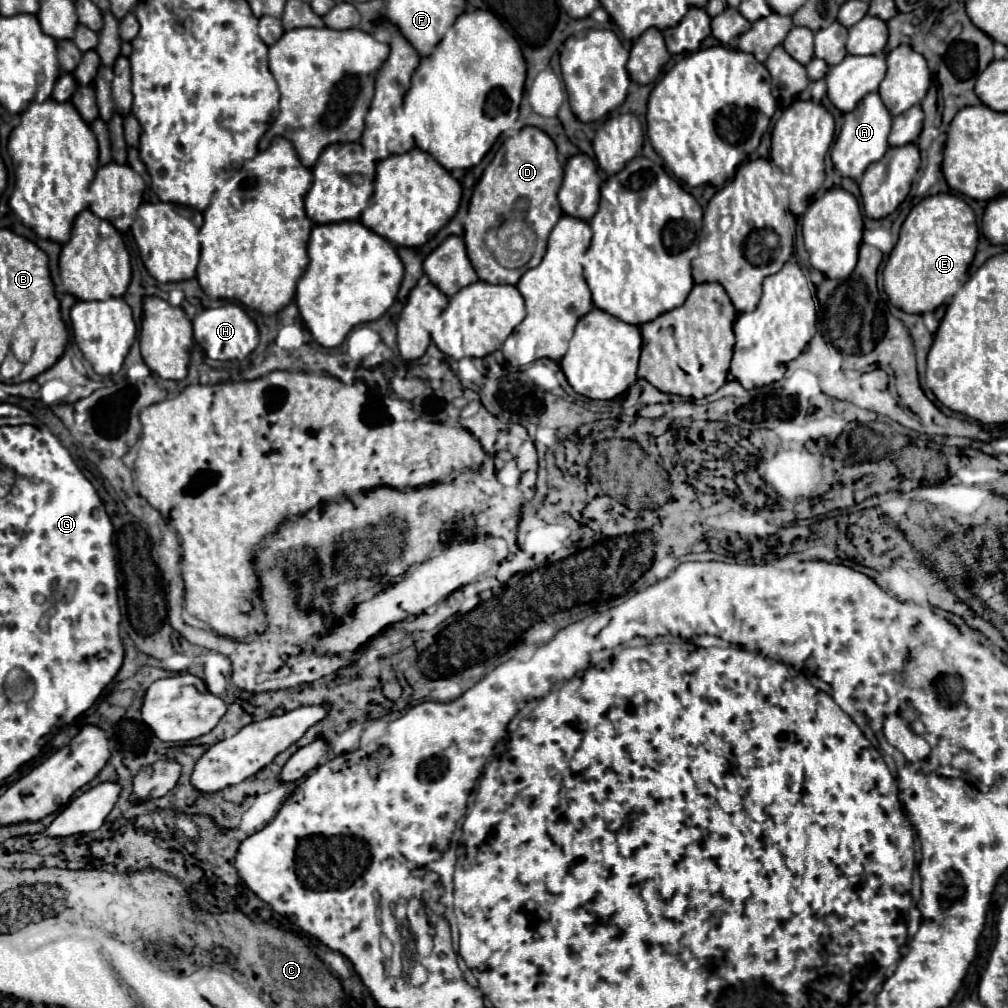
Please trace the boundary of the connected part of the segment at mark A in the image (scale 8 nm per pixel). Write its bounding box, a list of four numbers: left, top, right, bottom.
[830,93,892,183]

